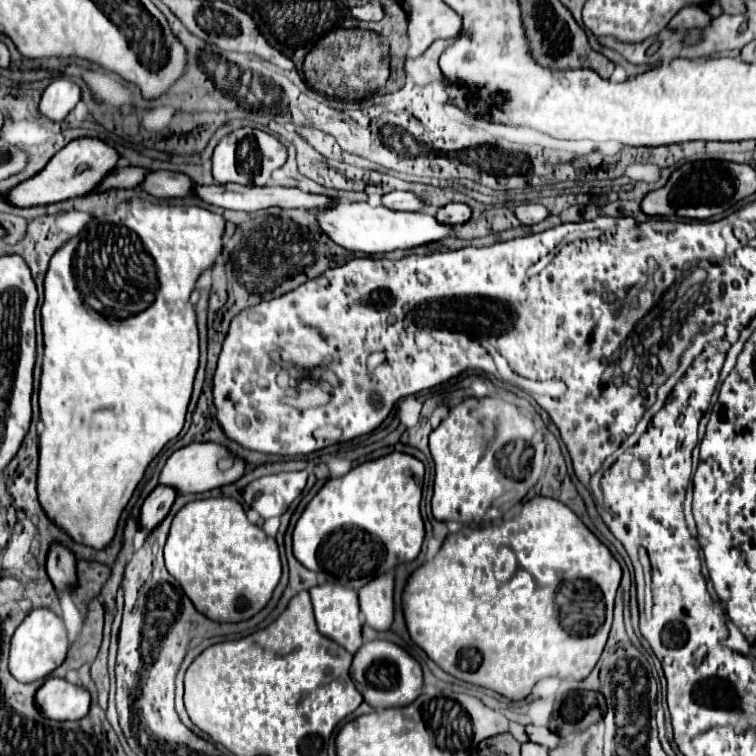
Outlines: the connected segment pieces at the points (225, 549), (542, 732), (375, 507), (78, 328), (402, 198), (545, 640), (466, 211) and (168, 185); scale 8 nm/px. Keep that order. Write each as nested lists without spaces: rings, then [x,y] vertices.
[[[224,496],[188,502],[174,516],[164,560],[196,610],[216,622],[242,622],[258,614],[272,598],[282,570],[276,540],[248,522],[240,502]]]
[[[526,726],[526,734],[530,738],[530,742],[536,744],[544,744],[548,748],[554,748],[558,744],[558,736],[552,734],[548,728],[538,728],[538,726]]]
[[[402,452],[368,460],[344,476],[330,478],[304,508],[294,528],[292,536],[296,560],[308,570],[324,572],[328,582],[336,582],[352,590],[358,590],[360,586],[368,584],[368,580],[392,570],[396,564],[414,560],[424,540],[424,522],[420,516],[422,480],[424,464],[418,458]]]
[[[134,198],[122,202],[104,220],[92,220],[76,238],[66,242],[50,260],[50,268],[44,280],[44,306],[41,309],[44,328],[44,364],[40,380],[40,418],[44,422],[44,432],[40,434],[40,464],[38,464],[38,496],[46,516],[74,542],[90,546],[94,550],[104,550],[118,528],[118,520],[128,500],[132,498],[138,482],[142,480],[148,464],[158,456],[158,452],[180,434],[184,426],[186,408],[192,394],[192,382],[198,368],[198,330],[196,314],[190,304],[190,294],[198,276],[214,264],[222,252],[222,234],[226,220],[200,206],[158,206],[148,200]]]
[[[388,192],[382,196],[382,204],[390,210],[398,212],[414,212],[424,206],[424,200],[414,196],[412,192]]]
[[[532,498],[528,500],[520,514],[516,514],[512,520],[504,522],[502,526],[490,526],[490,528],[476,528],[476,530],[470,530],[470,528],[462,528],[454,534],[448,534],[440,552],[430,560],[430,562],[424,562],[422,566],[418,566],[410,578],[406,580],[406,586],[404,586],[404,592],[402,592],[402,612],[404,612],[404,620],[406,620],[406,606],[408,606],[408,632],[410,632],[410,638],[450,676],[458,678],[458,680],[464,680],[464,682],[470,682],[470,684],[476,684],[476,686],[484,686],[488,690],[494,690],[502,696],[506,696],[508,700],[524,700],[532,686],[542,680],[542,678],[548,678],[548,676],[556,676],[556,678],[570,678],[570,680],[584,680],[592,668],[596,666],[602,650],[604,650],[604,644],[606,644],[606,638],[608,638],[608,632],[610,632],[610,614],[608,614],[608,620],[604,622],[604,626],[600,626],[600,630],[588,638],[576,638],[576,636],[570,636],[570,634],[564,634],[564,630],[560,630],[560,622],[556,622],[556,610],[552,610],[552,594],[556,594],[556,586],[560,586],[560,582],[566,582],[568,578],[588,578],[590,582],[594,582],[596,586],[600,586],[602,594],[606,594],[606,602],[612,604],[614,600],[614,594],[618,590],[618,584],[620,584],[620,578],[622,578],[622,568],[618,564],[618,560],[612,556],[612,552],[582,524],[582,520],[566,506],[562,504],[560,500],[554,500],[554,498]]]
[[[446,204],[438,208],[436,220],[442,224],[450,224],[450,226],[464,224],[470,220],[470,208],[466,204]]]
[[[164,170],[148,172],[140,184],[140,188],[154,198],[184,198],[190,196],[192,186],[194,184],[190,182],[188,176]]]

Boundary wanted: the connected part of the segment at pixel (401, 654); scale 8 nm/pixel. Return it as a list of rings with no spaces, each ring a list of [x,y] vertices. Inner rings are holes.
[[[372,640],[366,642],[354,656],[350,676],[372,708],[392,708],[392,706],[408,706],[422,692],[422,668],[420,664],[400,646],[388,640]]]

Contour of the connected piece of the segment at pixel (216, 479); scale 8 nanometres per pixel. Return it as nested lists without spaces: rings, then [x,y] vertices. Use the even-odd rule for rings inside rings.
[[[192,442],[188,446],[176,450],[168,458],[168,462],[160,474],[160,484],[172,486],[178,492],[194,492],[196,494],[196,492],[208,492],[212,488],[232,484],[244,474],[244,470],[246,470],[246,462],[242,458],[230,454],[230,450],[226,446],[216,444],[216,442]]]

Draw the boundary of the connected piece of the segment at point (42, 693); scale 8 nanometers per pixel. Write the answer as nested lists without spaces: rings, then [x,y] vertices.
[[[48,678],[36,692],[36,704],[48,720],[80,720],[88,714],[90,694],[62,678]]]

